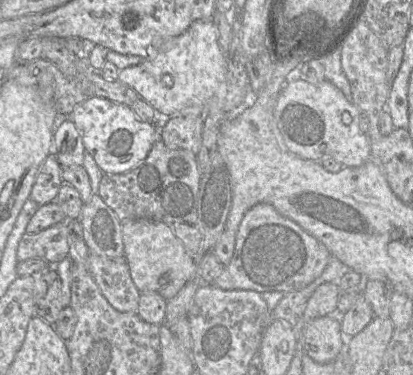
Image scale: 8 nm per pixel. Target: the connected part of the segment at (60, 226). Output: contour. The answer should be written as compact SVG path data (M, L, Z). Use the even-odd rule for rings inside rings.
M67 218L39 233L25 233L18 245L18 262L41 258L49 265L55 266L67 257L69 257Z

